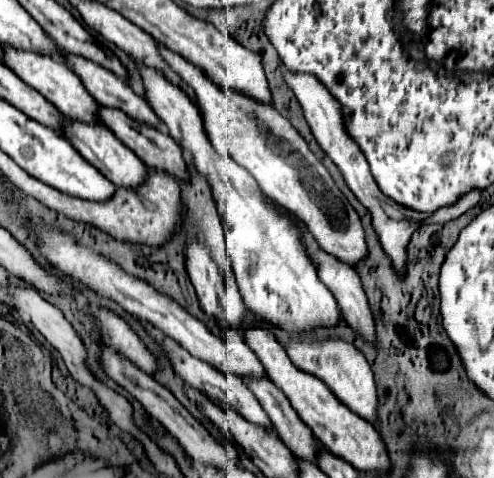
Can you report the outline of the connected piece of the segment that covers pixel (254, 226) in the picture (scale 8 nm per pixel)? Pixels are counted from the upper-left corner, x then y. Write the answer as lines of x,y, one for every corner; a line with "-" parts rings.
139,59
131,61
143,79
147,103
167,125
169,135
191,153
197,171
203,173
213,187
227,235
227,261
223,267
229,265
235,273
245,305
259,317
259,321
277,323
293,333
319,325
335,325
339,319
337,301
317,279
317,269
309,261
301,237
287,215
277,215
269,209
263,203
265,195
257,187
255,179
229,155
219,155
211,147
201,125
199,109
189,95
181,91
181,87
173,85
157,69
141,63

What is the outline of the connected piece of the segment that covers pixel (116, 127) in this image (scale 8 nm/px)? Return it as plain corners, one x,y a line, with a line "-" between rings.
103,105
97,107
97,117
99,117
99,121
101,121
103,125
107,125
107,127
117,135
119,141
123,141
133,153
137,153
139,159
141,159
145,165
149,165
149,167
153,167
153,169
163,169
163,171
167,171
167,173
171,173
171,175
175,175
175,177
179,177
179,179
185,179
185,177
187,177
185,161
183,161
183,157
181,157
181,147
179,147
165,131
153,129
153,127
149,127
149,125
145,125
145,123
137,123
137,121
131,119
127,113
123,113
121,109
111,109
111,107
103,107

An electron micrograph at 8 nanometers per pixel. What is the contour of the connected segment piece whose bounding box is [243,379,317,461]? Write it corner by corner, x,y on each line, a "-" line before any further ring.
243,379
243,383
253,389
261,407
265,407
265,413
269,415
279,439
291,449
291,453
301,459
315,461
317,445
313,443
313,431
293,411
283,391
277,389
269,379

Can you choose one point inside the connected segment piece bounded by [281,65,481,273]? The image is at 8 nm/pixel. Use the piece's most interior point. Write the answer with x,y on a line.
394,224

